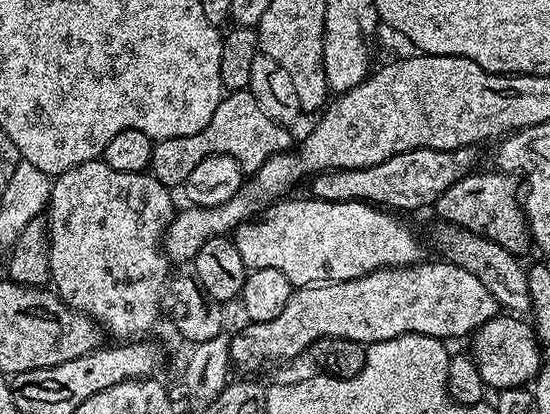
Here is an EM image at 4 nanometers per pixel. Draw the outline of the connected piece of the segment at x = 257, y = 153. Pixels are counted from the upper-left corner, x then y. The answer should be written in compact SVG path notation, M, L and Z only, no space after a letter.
M236 89L228 92L222 101L217 103L217 111L213 111L213 119L197 135L181 135L180 137L166 137L155 141L151 146L151 163L149 172L152 177L168 187L182 186L184 179L205 159L214 153L229 155L242 167L244 174L257 172L261 163L269 159L274 153L281 153L292 148L291 137L286 128L278 125L253 99L247 89Z

